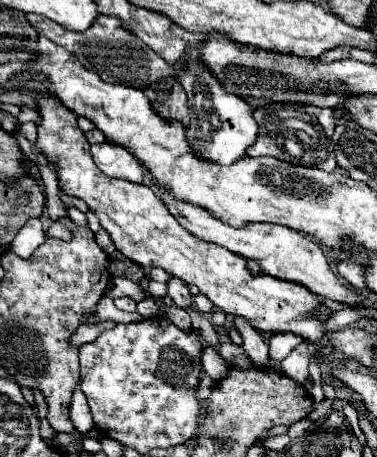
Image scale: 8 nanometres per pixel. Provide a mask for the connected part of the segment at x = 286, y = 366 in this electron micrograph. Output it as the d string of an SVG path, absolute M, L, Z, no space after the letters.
M300 343L298 347L294 347L288 353L288 357L280 363L280 367L282 367L284 375L288 375L296 383L304 385L306 381L310 381L310 373L308 373L310 357L312 357L312 343Z

